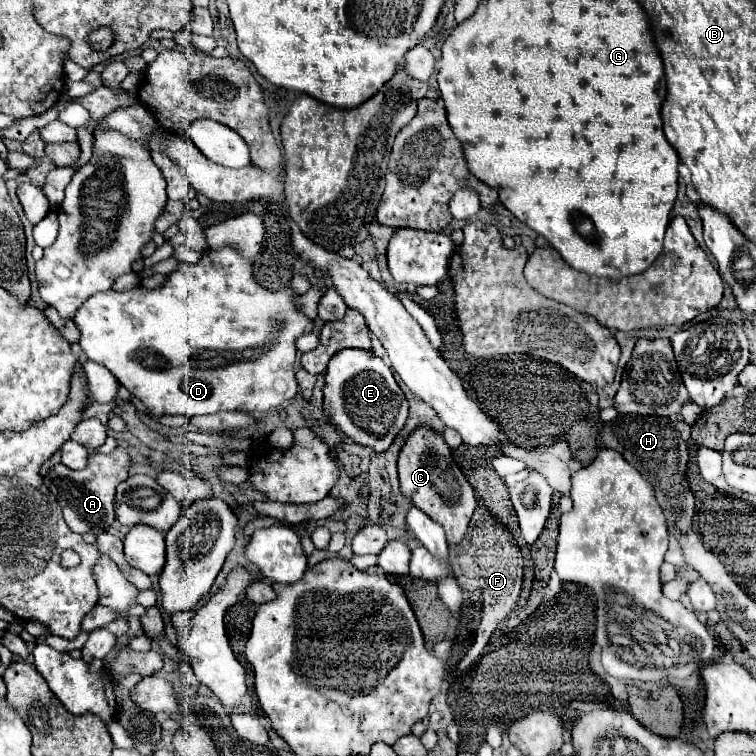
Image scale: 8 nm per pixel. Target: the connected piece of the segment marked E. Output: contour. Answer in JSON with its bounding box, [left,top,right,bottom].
[324,348,408,452]

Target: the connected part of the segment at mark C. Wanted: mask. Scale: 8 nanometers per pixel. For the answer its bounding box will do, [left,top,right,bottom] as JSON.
[398,426,478,546]

